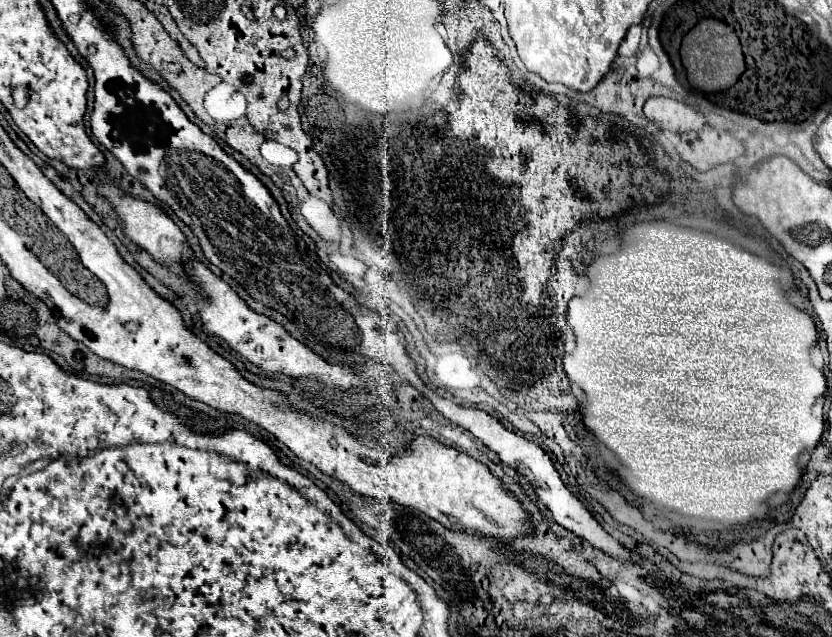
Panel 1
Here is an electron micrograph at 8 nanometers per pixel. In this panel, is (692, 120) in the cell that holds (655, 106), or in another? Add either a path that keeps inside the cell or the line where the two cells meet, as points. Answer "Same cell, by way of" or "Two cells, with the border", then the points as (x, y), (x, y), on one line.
Same cell, by way of (673, 116)

